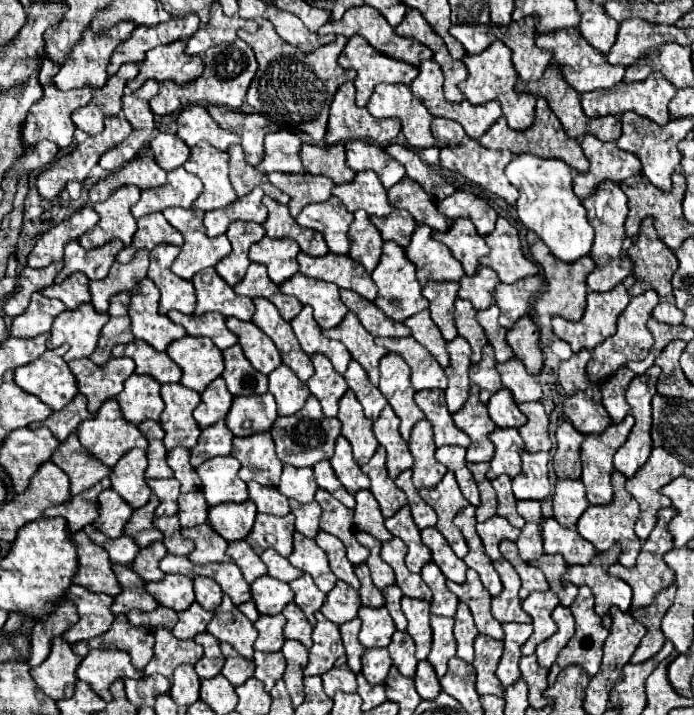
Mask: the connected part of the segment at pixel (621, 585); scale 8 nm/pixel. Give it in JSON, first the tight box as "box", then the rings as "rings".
{"box":[564,556,632,628],"rings":[[[594,556],[586,566],[568,566],[564,578],[576,586],[588,586],[596,598],[596,614],[602,618],[602,626],[610,628],[610,606],[618,606],[622,612],[630,610],[632,588],[616,576],[610,576],[600,556]]]}

